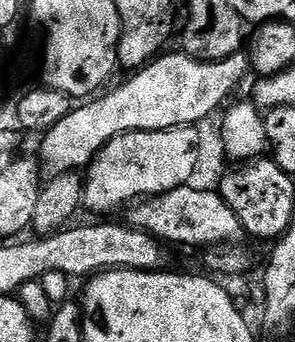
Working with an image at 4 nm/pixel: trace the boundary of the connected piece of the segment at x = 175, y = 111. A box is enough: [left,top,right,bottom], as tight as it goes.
[39,51,250,175]

